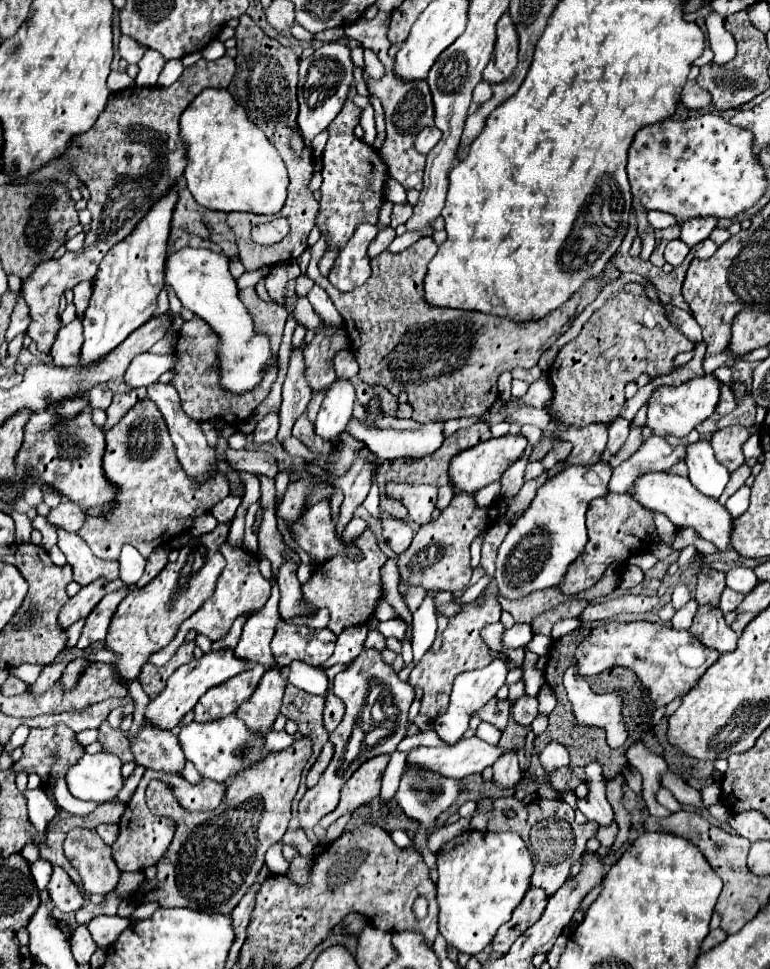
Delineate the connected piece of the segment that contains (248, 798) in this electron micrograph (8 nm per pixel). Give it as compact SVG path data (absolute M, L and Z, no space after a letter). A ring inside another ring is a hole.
M310 736L296 738L286 750L266 754L264 760L254 764L254 768L238 772L228 786L224 802L210 812L190 812L182 808L166 782L152 780L146 788L147 806L153 814L164 814L176 820L178 826L168 852L156 866L158 876L154 880L146 880L138 888L134 900L138 904L156 900L164 908L186 906L202 912L232 912L256 880L264 864L266 850L282 840L288 828L290 804L296 796L300 776L310 754ZM174 862L180 864L174 868Z

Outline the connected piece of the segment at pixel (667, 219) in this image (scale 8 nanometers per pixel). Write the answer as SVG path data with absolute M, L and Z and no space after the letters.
M648 212L648 222L654 228L668 228L668 226L678 224L678 218L676 216L670 216L668 212Z

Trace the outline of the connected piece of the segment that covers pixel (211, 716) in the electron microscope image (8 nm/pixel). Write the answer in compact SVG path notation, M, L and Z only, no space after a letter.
M256 664L254 668L248 668L242 674L232 676L230 680L226 680L226 684L218 684L218 688L210 688L210 692L206 692L202 700L198 700L194 708L194 720L208 722L234 714L236 708L246 698L252 696L264 672L266 668L262 664Z

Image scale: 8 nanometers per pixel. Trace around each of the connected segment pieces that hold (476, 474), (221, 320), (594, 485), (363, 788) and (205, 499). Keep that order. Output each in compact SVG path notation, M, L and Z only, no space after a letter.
M506 434L506 436L500 436L500 438L490 438L484 444L478 444L474 448L468 448L466 452L460 452L458 456L452 458L452 462L450 462L450 482L454 484L456 492L472 494L472 492L488 486L490 482L500 480L502 474L522 456L526 446L528 446L526 436Z
M190 246L176 250L166 258L166 284L174 290L184 308L206 320L220 336L218 360L222 386L234 394L252 390L262 380L262 370L272 360L272 354L268 338L254 332L252 318L238 298L236 280L228 270L228 258L212 250L198 250Z
M580 464L568 466L566 470L554 474L538 488L536 498L510 526L510 532L498 548L496 584L502 596L522 598L530 592L558 586L564 580L566 568L584 552L588 540L586 510L594 498L602 498L608 494L610 476L610 464Z
M374 756L366 760L352 776L350 780L342 786L342 796L334 812L326 814L320 820L322 828L328 828L336 818L340 818L346 812L354 812L358 806L370 802L380 794L380 782L382 782L382 772L388 766L390 756Z
M148 398L134 404L134 408L130 408L122 420L106 432L104 474L120 488L116 508L98 518L88 516L78 534L98 558L108 560L118 560L124 544L132 544L144 558L148 558L154 546L168 544L176 534L188 532L196 516L210 512L230 494L222 472L210 476L210 484L202 484L202 488L190 484L190 476L186 476L178 464L174 442L170 440L164 418Z

